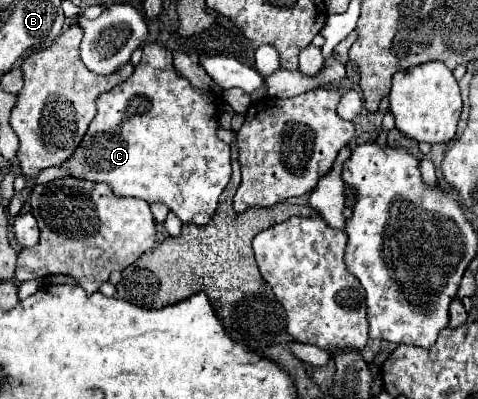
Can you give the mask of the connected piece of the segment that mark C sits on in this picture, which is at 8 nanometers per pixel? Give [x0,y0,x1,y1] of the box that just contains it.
[63,42,231,224]

